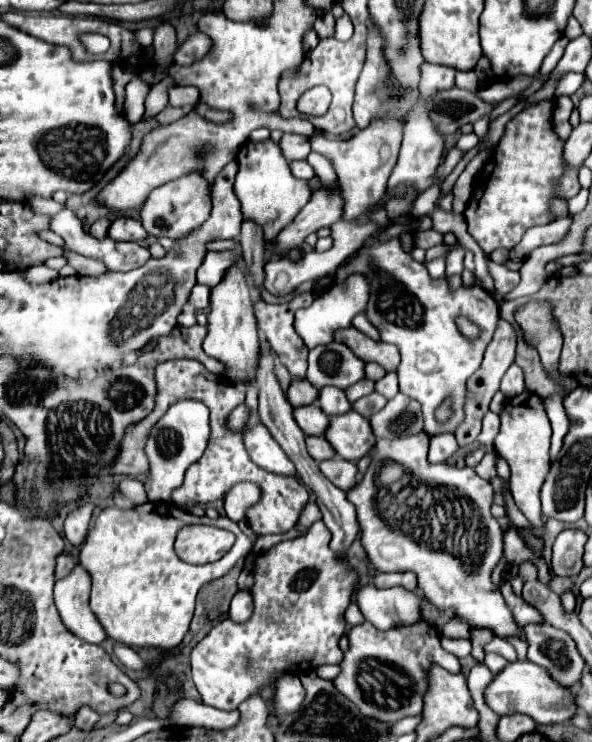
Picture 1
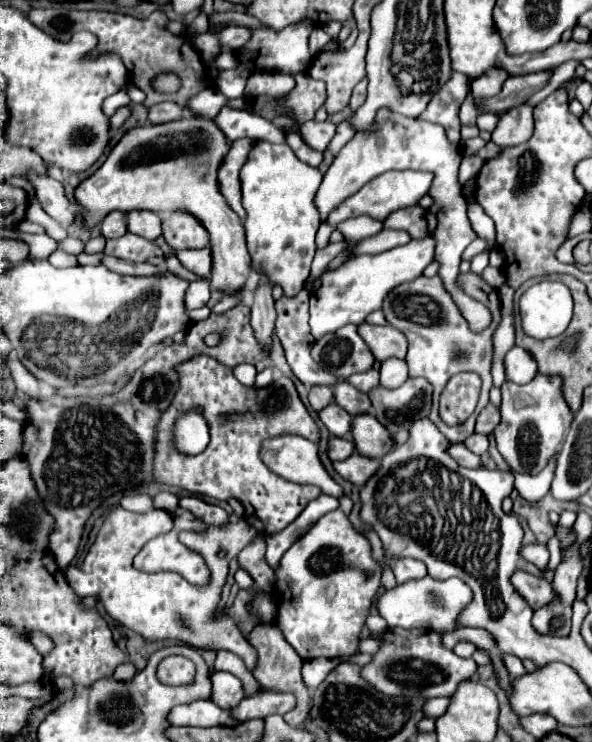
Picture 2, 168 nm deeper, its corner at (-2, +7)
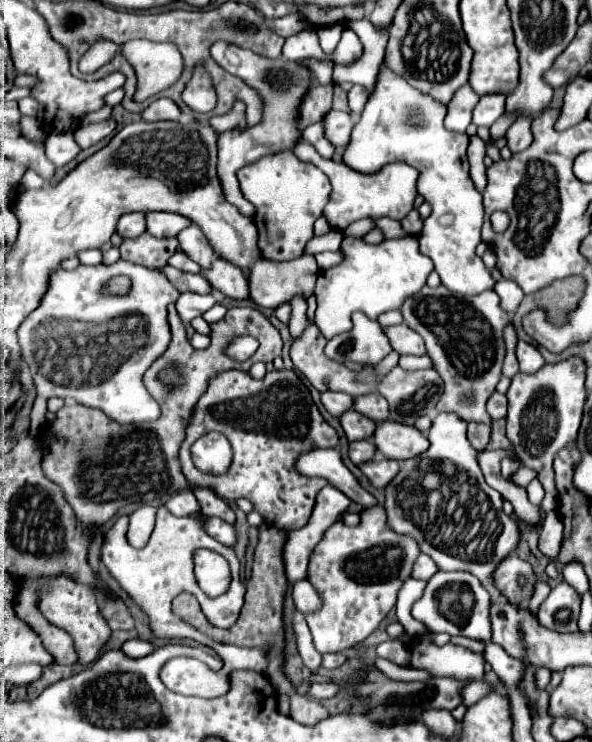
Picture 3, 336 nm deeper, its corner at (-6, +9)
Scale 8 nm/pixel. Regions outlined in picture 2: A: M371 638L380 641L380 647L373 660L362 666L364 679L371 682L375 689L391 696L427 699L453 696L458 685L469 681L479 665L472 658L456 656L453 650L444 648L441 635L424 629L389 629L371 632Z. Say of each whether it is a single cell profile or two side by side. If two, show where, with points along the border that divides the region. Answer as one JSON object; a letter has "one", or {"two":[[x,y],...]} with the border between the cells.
{"A":"one"}

